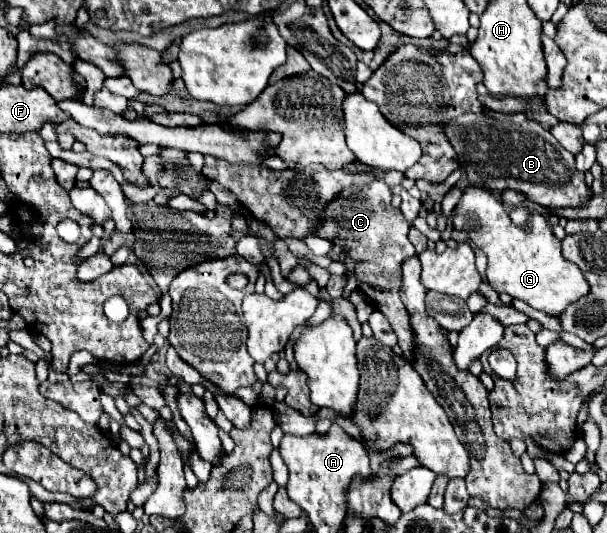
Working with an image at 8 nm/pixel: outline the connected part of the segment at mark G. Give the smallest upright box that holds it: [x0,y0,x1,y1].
[452,186,590,316]

